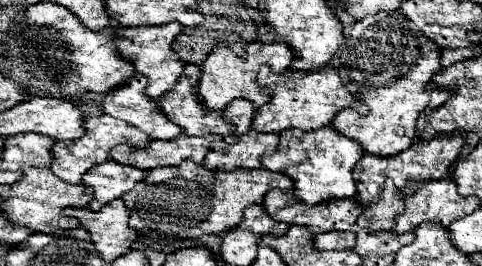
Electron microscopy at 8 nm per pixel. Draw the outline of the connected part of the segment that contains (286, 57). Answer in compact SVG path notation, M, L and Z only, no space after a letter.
M281 42L261 44L257 50L247 50L245 56L237 56L225 44L217 44L213 52L207 56L207 60L203 62L197 94L209 110L223 110L235 98L245 98L253 102L255 108L261 108L265 102L269 102L269 90L261 90L255 82L259 68L269 66L275 74L281 74L283 70L287 70L291 60L293 60L293 52L289 50L289 46L281 46Z

